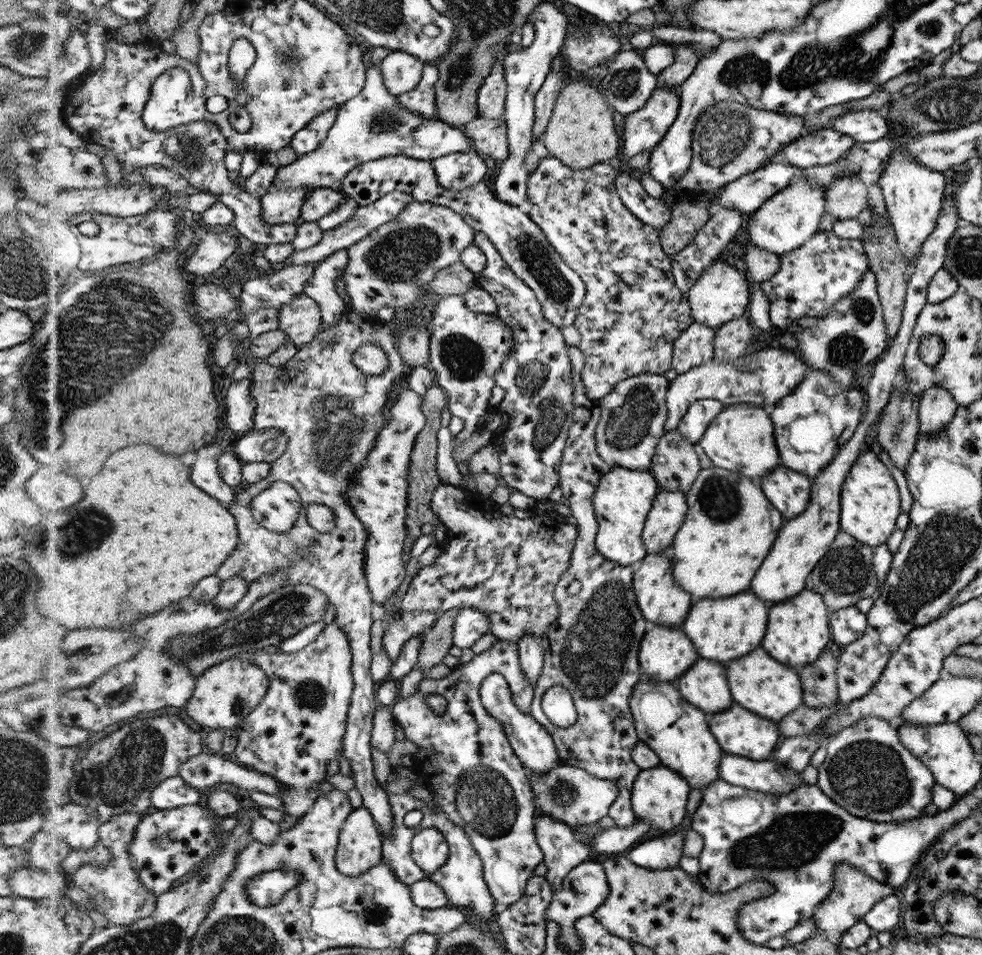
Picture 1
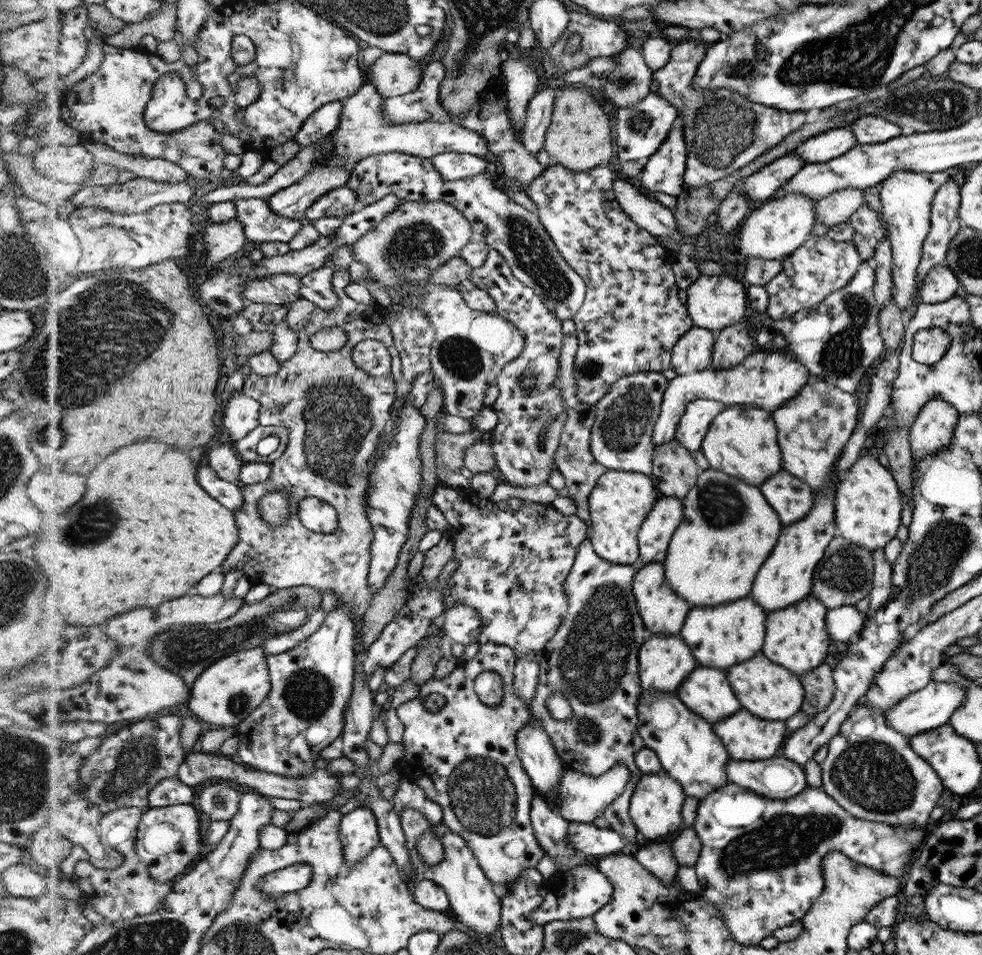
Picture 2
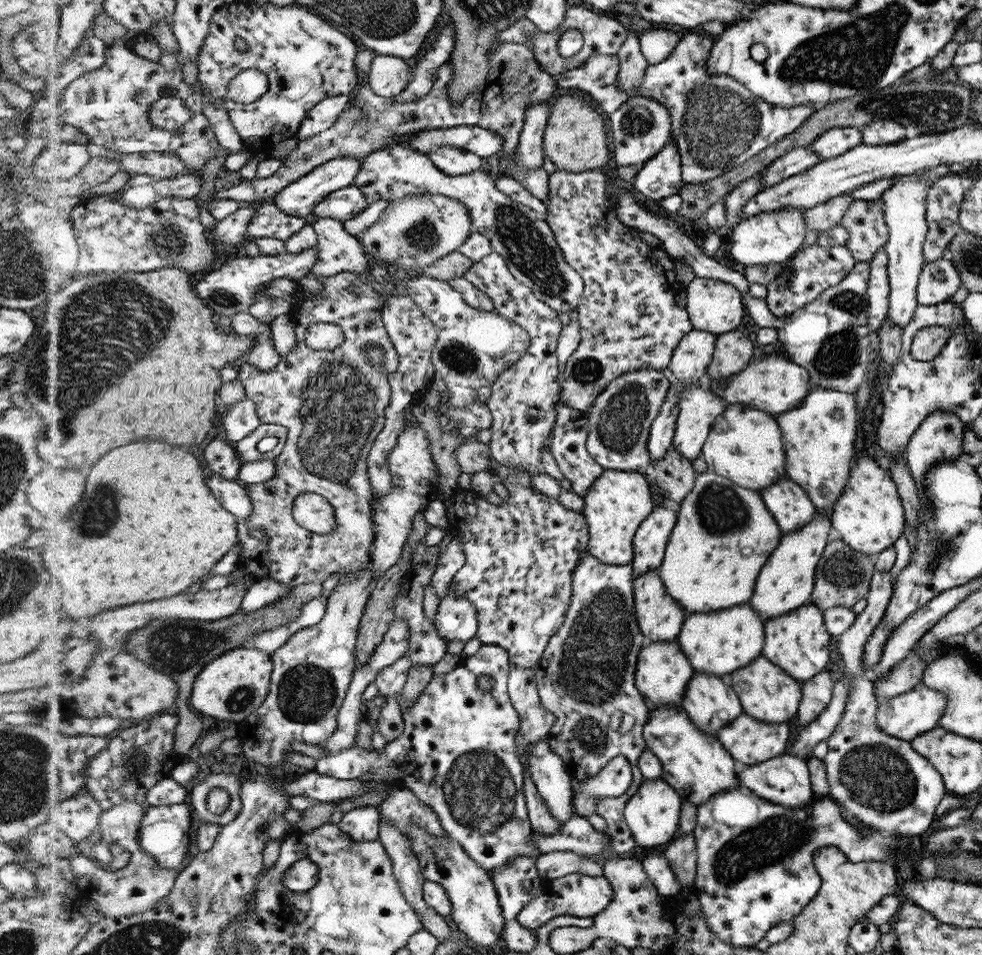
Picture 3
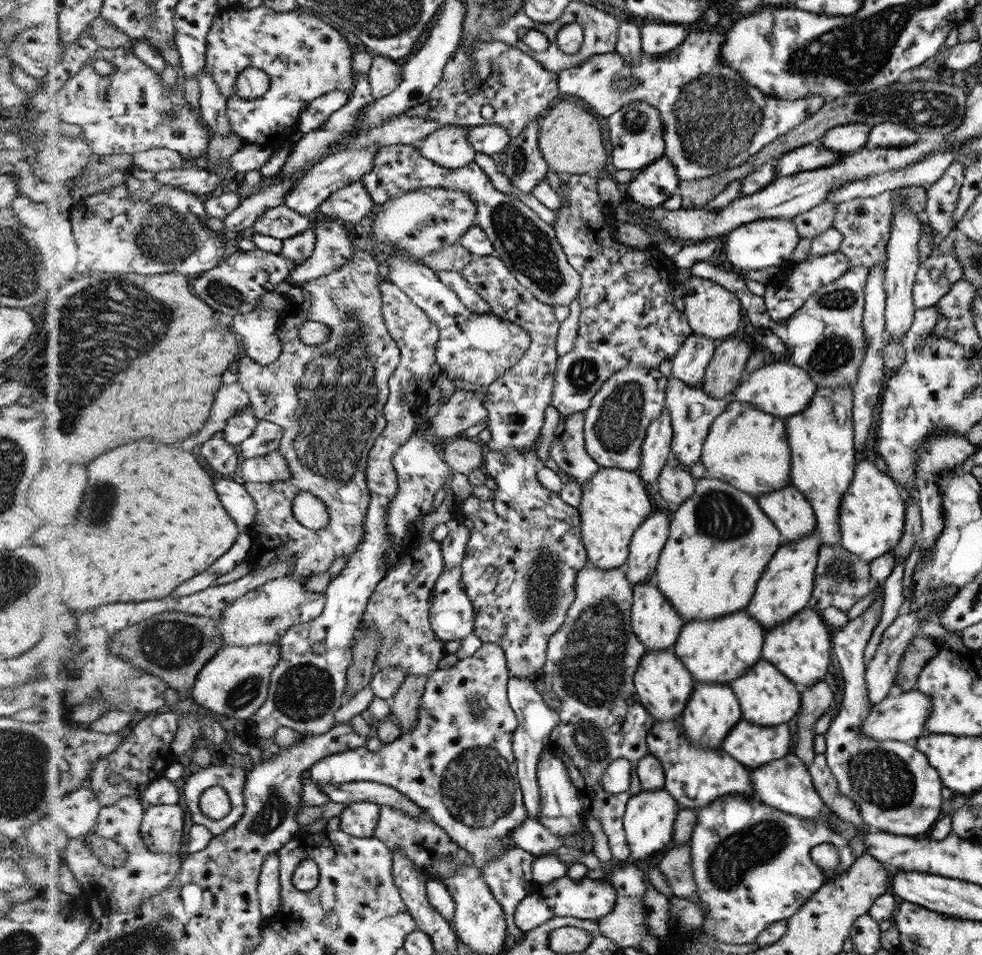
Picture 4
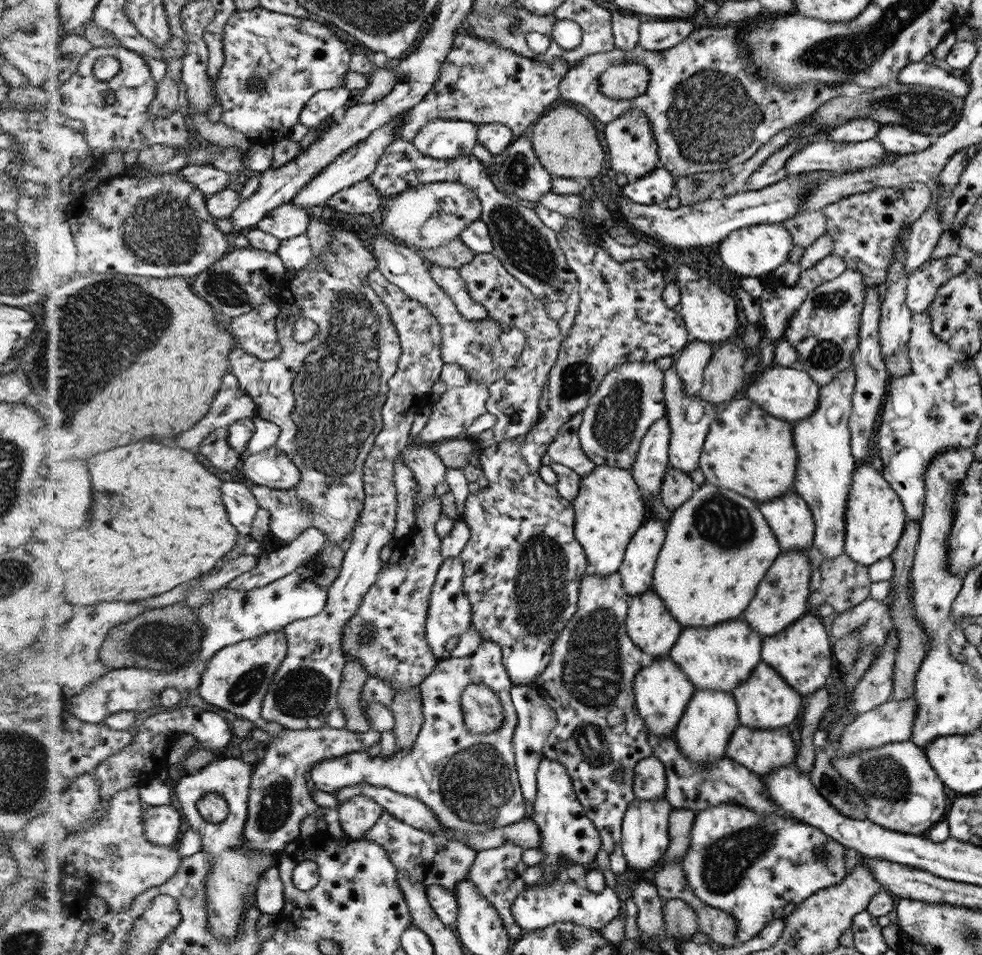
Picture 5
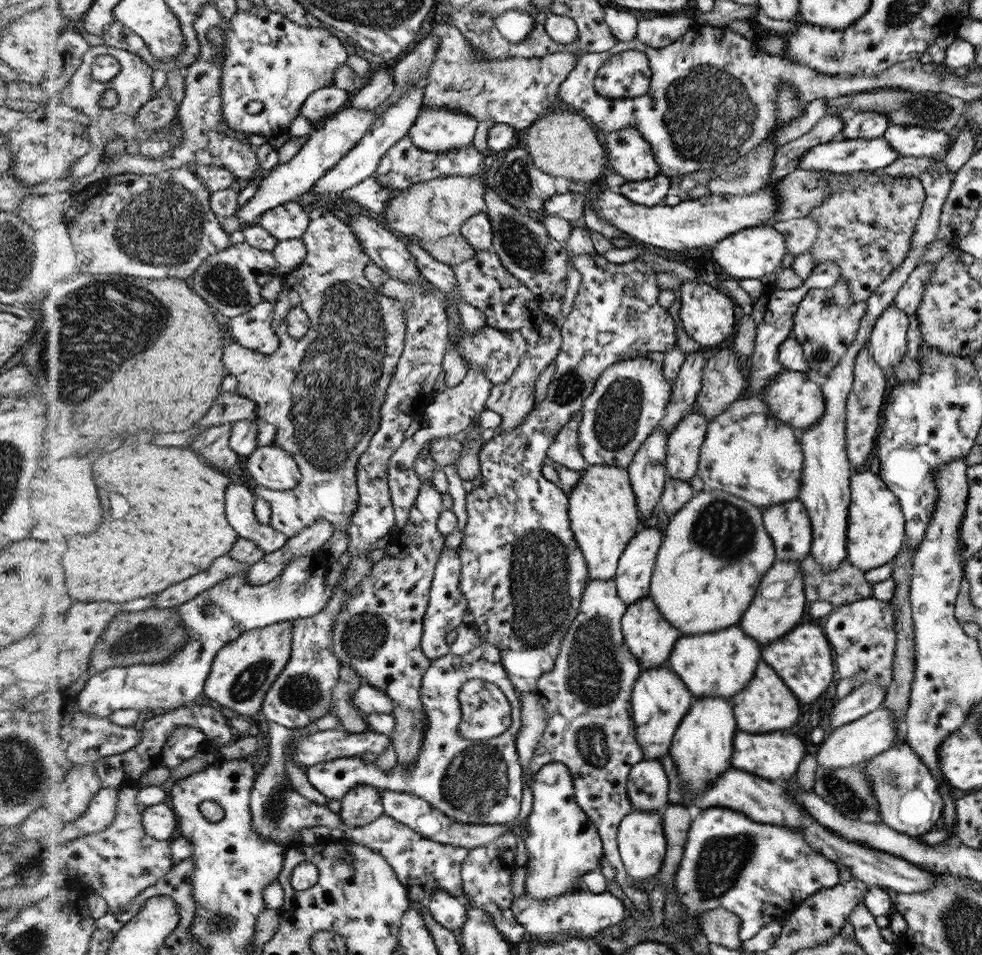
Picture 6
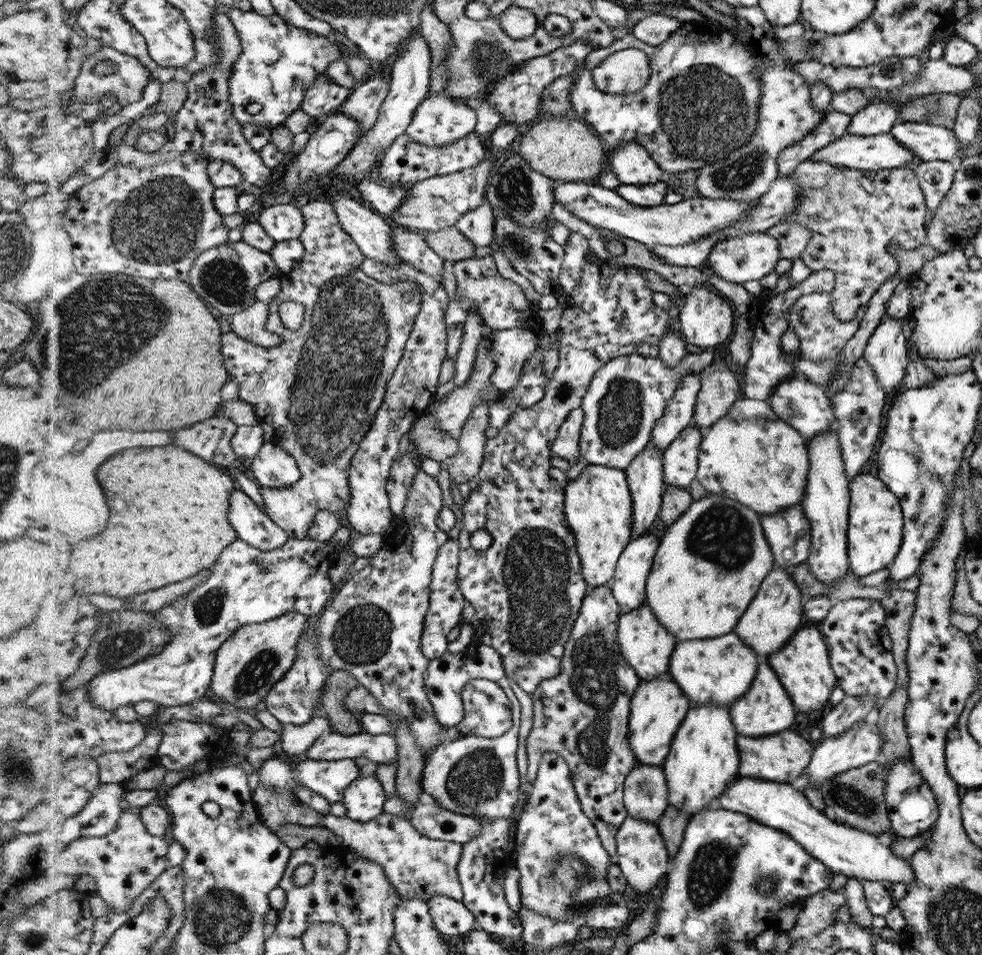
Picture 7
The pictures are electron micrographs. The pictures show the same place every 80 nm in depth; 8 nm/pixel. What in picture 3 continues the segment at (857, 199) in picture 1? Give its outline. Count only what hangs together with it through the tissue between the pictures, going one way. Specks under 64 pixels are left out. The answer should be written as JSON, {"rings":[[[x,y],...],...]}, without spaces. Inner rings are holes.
{"rings":[[[840,195],[805,210],[806,228],[808,230],[826,231],[839,224],[853,203],[850,195]]]}

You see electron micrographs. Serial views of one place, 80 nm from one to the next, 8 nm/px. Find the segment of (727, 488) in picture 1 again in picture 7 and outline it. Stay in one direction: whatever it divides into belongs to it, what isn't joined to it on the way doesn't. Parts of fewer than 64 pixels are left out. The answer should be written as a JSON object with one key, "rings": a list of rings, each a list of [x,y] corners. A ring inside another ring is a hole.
{"rings":[[[707,493],[707,495],[699,500],[693,500],[687,511],[681,514],[679,520],[676,520],[672,526],[666,528],[665,536],[660,541],[659,552],[656,553],[655,566],[647,580],[647,602],[654,614],[656,614],[659,621],[681,641],[689,641],[705,638],[716,638],[716,636],[724,636],[728,632],[732,632],[735,626],[739,624],[740,617],[746,612],[747,608],[754,598],[754,594],[758,592],[760,584],[765,576],[771,572],[774,566],[774,556],[772,556],[772,549],[764,538],[762,526],[760,526],[760,518],[754,510],[750,510],[749,506],[738,502],[736,499],[728,498],[724,495]]]}

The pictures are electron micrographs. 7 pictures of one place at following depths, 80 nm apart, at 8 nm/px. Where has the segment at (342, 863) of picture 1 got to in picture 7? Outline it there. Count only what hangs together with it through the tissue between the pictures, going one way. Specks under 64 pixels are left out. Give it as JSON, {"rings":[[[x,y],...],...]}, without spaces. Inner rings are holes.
{"rings":[[[373,775],[361,776],[348,785],[344,804],[346,816],[352,820],[368,822],[386,810],[386,800],[382,783]]]}

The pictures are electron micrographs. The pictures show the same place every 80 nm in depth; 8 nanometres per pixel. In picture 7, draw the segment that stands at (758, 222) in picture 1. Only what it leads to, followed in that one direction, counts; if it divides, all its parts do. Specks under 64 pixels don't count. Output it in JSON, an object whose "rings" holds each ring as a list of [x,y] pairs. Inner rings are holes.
{"rings":[[[767,232],[746,233],[726,237],[712,247],[707,259],[710,266],[708,272],[728,280],[728,282],[742,284],[749,280],[760,280],[763,276],[770,274],[778,260],[780,260],[780,245],[776,238]]]}

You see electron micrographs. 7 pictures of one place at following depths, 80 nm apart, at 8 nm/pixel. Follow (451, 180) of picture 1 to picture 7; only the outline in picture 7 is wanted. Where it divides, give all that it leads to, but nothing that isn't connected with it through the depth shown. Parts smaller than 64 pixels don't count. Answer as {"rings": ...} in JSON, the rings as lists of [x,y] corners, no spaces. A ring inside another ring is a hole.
{"rings":[[[429,94],[416,109],[406,134],[426,146],[444,146],[466,138],[475,130],[476,111],[464,102],[442,94]]]}

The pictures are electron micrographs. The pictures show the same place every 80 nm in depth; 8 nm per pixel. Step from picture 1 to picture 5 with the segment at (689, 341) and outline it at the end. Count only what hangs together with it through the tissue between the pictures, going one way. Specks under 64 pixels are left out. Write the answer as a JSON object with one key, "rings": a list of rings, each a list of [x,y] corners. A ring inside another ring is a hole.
{"rings":[[[694,339],[682,354],[674,356],[675,370],[679,371],[686,396],[697,396],[704,385],[704,373],[714,356],[716,345]]]}

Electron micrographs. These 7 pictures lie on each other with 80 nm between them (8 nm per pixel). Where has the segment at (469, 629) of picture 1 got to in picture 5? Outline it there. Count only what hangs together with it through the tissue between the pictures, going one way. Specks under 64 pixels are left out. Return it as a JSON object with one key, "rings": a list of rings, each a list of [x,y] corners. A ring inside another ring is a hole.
{"rings":[[[446,558],[439,569],[434,587],[431,589],[430,609],[427,613],[427,638],[433,653],[439,660],[448,658],[445,642],[464,634],[474,621],[474,609],[470,598],[463,590],[463,562],[456,558]]]}

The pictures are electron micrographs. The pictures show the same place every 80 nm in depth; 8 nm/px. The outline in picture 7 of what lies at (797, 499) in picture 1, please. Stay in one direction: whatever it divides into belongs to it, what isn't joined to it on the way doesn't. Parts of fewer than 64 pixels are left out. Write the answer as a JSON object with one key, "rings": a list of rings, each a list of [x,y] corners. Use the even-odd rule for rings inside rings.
{"rings":[[[801,504],[764,516],[764,534],[778,567],[792,568],[811,554],[811,522]]]}

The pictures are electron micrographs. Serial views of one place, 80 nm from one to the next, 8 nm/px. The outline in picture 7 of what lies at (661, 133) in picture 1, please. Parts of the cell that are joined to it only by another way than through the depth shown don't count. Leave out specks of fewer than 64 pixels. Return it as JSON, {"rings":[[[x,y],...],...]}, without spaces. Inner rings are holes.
{"rings":[[[636,141],[616,145],[611,158],[611,168],[620,184],[648,186],[665,179],[659,163],[652,158],[646,147]]]}

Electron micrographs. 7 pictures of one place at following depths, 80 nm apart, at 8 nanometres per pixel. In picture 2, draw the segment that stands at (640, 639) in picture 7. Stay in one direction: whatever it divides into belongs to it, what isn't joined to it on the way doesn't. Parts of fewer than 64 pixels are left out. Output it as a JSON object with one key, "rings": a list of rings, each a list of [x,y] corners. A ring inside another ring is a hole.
{"rings":[[[648,563],[643,565],[635,574],[634,580],[635,601],[638,603],[639,613],[643,617],[643,623],[652,635],[662,633],[665,635],[678,635],[680,628],[683,628],[684,621],[687,620],[687,614],[691,612],[690,604],[687,599],[672,590],[665,574],[665,564]]]}

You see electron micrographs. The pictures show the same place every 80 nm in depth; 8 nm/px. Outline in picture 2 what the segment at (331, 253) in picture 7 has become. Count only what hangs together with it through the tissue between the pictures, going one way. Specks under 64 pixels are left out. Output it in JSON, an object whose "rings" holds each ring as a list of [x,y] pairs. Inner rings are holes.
{"rings":[[[337,271],[332,284],[334,292],[339,298],[338,304],[331,310],[324,310],[319,306],[309,304],[312,307],[313,315],[309,323],[298,332],[296,356],[284,362],[282,370],[276,376],[264,376],[247,370],[245,390],[250,398],[254,398],[261,403],[261,425],[287,427],[291,433],[291,440],[289,441],[288,451],[273,463],[274,470],[270,480],[258,485],[242,486],[246,502],[244,508],[236,512],[241,541],[231,557],[223,564],[221,571],[224,576],[227,576],[230,572],[242,570],[256,584],[266,583],[280,589],[294,588],[294,586],[312,586],[312,588],[317,588],[321,592],[332,590],[339,604],[349,606],[351,617],[355,618],[357,629],[357,669],[354,676],[354,692],[352,692],[350,703],[346,708],[346,728],[343,729],[340,736],[339,745],[343,750],[343,756],[355,762],[355,773],[368,774],[371,758],[368,756],[365,742],[369,738],[371,726],[379,711],[375,704],[375,693],[369,684],[363,681],[361,665],[367,656],[367,650],[363,649],[363,617],[366,616],[373,597],[368,589],[370,584],[368,576],[370,574],[371,542],[375,538],[375,532],[371,526],[371,520],[367,516],[367,494],[368,488],[370,488],[371,458],[375,455],[378,440],[381,440],[378,434],[382,434],[382,430],[386,428],[386,422],[390,420],[390,416],[393,416],[390,414],[390,410],[392,410],[392,402],[394,402],[394,396],[396,396],[396,380],[400,378],[402,365],[399,352],[390,340],[391,330],[386,323],[386,315],[383,309],[380,309],[376,303],[370,306],[369,304],[360,304],[352,299],[346,291],[351,282],[351,274],[348,271]],[[329,326],[337,326],[344,330],[347,336],[346,344],[342,348],[330,352],[314,350],[310,346],[311,336]],[[368,338],[380,340],[390,351],[391,373],[386,378],[368,375],[352,361],[352,350],[354,350],[356,344],[362,342],[362,340],[368,340]],[[280,489],[292,491],[293,516],[286,525],[272,527],[261,514],[259,504],[267,494]],[[309,496],[321,498],[336,509],[338,528],[332,534],[313,532],[305,529],[298,522],[297,505]]]}

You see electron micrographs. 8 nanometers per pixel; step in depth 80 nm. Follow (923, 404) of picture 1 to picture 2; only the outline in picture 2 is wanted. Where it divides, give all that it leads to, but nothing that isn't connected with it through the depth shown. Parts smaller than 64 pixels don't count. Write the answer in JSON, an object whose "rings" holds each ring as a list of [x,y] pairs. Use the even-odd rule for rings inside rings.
{"rings":[[[932,400],[921,410],[910,430],[910,454],[913,462],[922,462],[928,454],[940,454],[952,446],[961,416],[944,400]]]}

